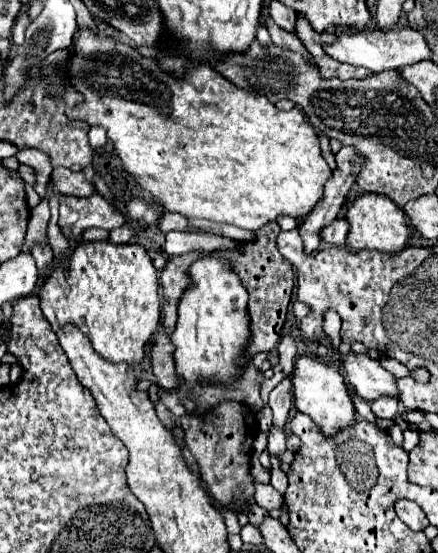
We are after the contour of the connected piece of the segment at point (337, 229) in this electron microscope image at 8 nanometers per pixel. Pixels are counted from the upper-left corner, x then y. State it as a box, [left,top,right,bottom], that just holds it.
[321,219,349,247]

